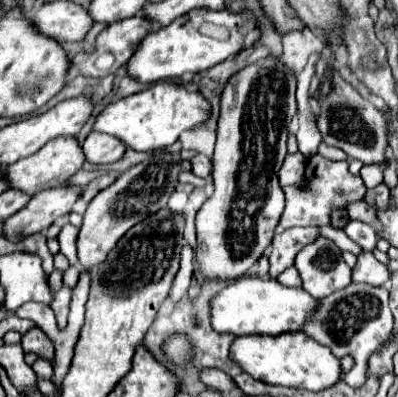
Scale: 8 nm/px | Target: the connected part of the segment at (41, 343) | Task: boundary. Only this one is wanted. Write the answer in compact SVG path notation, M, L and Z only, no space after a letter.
M35 327L31 329L29 333L23 335L21 339L21 345L23 345L23 351L35 351L39 357L45 357L45 359L53 359L53 345L49 345L49 339L45 337L45 333Z

